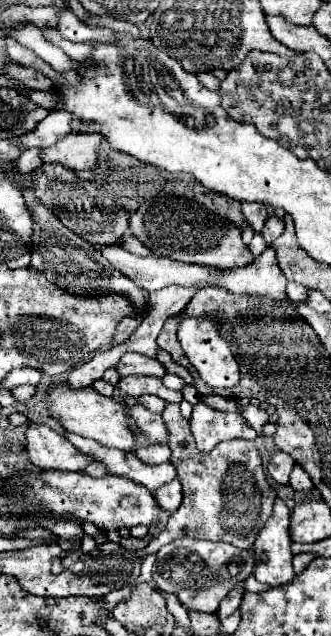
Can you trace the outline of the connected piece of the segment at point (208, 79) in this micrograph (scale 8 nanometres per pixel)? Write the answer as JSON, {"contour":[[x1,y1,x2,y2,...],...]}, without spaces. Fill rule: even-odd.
{"contour":[[198,73,196,77,198,77,198,81,200,81,206,89,210,89,210,91,218,91,218,89,220,89,220,79,214,77,212,73]]}

